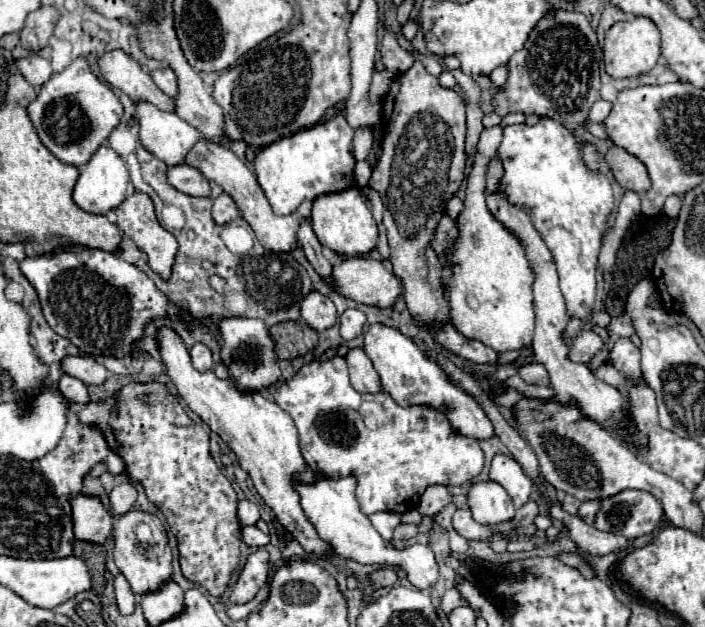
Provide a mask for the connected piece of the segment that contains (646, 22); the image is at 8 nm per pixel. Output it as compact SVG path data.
M639 16L627 22L613 24L609 32L605 34L605 44L603 44L605 72L611 78L631 78L631 76L641 76L641 74L651 72L661 56L659 42L661 42L661 34L649 18Z

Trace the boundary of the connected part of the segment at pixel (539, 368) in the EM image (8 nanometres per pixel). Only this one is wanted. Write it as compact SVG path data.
M535 360L529 364L523 364L519 368L519 376L529 384L539 384L539 386L547 384L547 370L543 368L543 364L539 364Z

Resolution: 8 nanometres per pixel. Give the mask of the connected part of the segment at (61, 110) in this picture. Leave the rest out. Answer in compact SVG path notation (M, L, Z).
M85 56L73 60L63 72L53 74L37 94L35 102L27 106L29 118L41 138L41 142L65 164L83 166L93 152L107 140L111 130L123 116L123 106L113 90L101 82Z

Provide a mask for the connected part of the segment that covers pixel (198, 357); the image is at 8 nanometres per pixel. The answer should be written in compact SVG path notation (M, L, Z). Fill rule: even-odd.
M195 344L191 348L191 360L193 360L193 366L199 370L199 372L207 372L213 368L213 360L211 360L211 350L203 344Z

